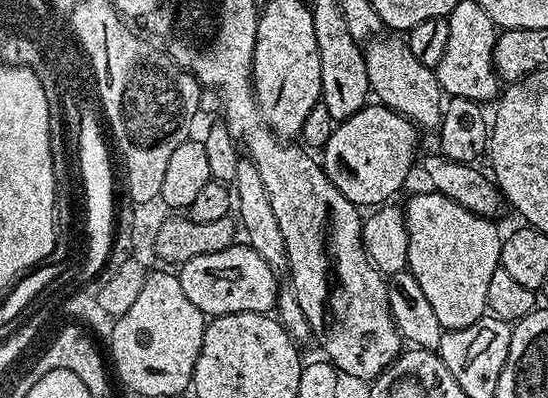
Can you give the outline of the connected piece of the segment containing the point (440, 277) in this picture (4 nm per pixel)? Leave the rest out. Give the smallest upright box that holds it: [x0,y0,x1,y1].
[404,191,503,330]

